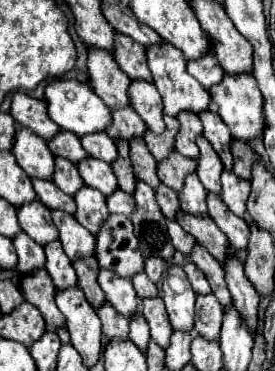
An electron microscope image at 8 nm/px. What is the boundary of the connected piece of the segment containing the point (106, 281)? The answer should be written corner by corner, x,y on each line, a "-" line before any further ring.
99,268
97,282
101,290
105,292
105,298
115,306
115,310
123,316
131,316
131,312
137,310
137,294
129,278
123,278
111,270

